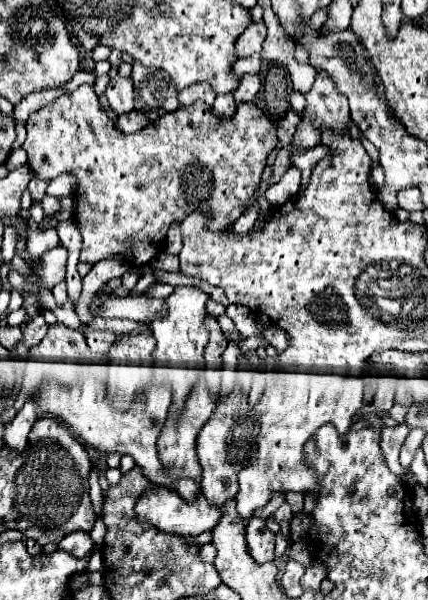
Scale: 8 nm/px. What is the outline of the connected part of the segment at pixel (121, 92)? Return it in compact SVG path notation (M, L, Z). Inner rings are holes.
M113 77L109 81L109 87L105 91L111 109L121 115L121 113L129 113L133 111L133 103L135 103L135 89L133 89L133 79L131 77Z

